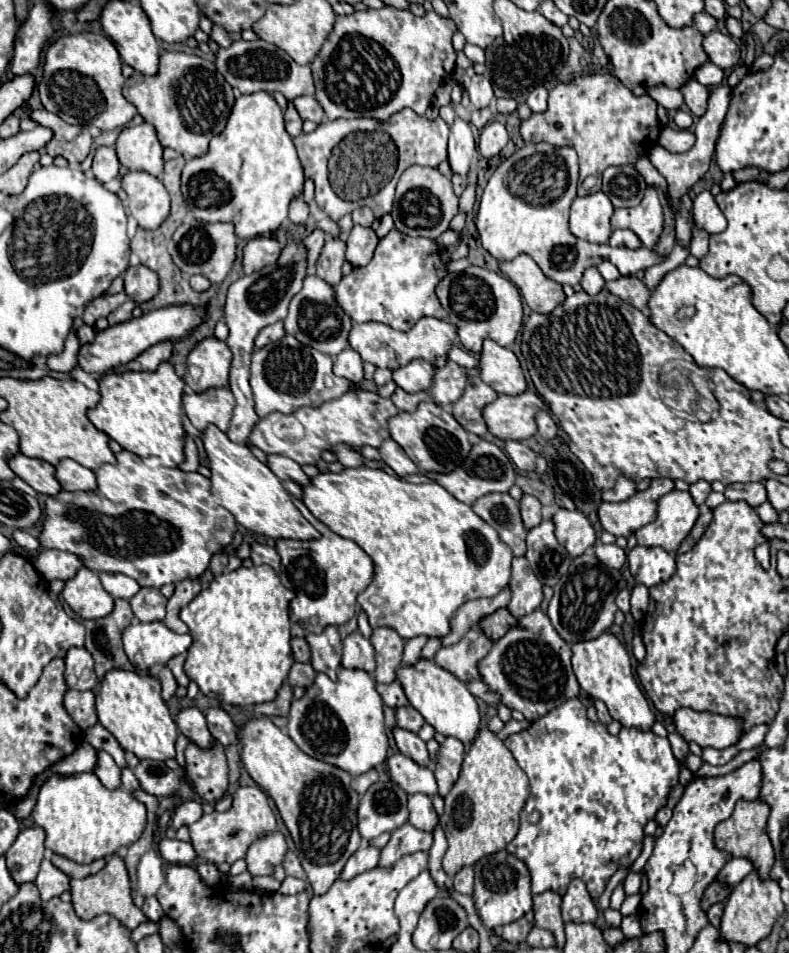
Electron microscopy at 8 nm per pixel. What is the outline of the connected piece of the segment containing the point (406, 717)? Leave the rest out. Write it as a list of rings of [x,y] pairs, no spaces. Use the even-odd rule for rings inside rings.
[[[410,705],[400,707],[400,709],[396,709],[396,725],[402,729],[418,733],[420,727],[424,725],[424,717],[420,717],[420,713],[416,709],[412,709]]]

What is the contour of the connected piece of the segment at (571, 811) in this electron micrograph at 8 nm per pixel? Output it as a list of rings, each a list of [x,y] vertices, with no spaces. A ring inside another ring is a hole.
[[[570,699],[536,719],[528,729],[510,735],[504,745],[530,779],[530,795],[520,815],[520,831],[506,849],[528,865],[532,893],[556,891],[562,895],[568,883],[578,877],[586,883],[592,899],[598,899],[610,875],[620,865],[630,867],[636,861],[642,851],[644,825],[666,805],[672,785],[678,783],[678,761],[670,751],[670,741],[652,731],[632,727],[622,727],[618,735],[610,735],[602,723],[588,719],[580,699]],[[532,811],[540,813],[538,823],[528,821]]]

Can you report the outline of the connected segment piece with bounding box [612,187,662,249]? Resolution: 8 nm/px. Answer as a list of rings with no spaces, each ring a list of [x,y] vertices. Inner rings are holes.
[[[648,187],[640,205],[636,207],[614,209],[612,227],[614,229],[626,227],[634,231],[646,249],[654,249],[662,233],[662,205],[658,201],[656,189]]]

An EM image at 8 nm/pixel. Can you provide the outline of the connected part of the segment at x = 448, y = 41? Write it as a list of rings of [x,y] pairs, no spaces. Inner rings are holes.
[[[384,5],[382,9],[354,11],[352,15],[338,15],[332,33],[322,45],[316,59],[310,63],[316,99],[322,105],[326,117],[334,119],[354,119],[370,117],[376,121],[386,121],[394,113],[410,107],[414,113],[424,115],[432,105],[436,89],[446,81],[444,59],[456,57],[452,47],[452,37],[456,33],[456,23],[448,17],[440,17],[436,11],[426,11],[422,17],[416,17],[408,9],[396,9]]]

